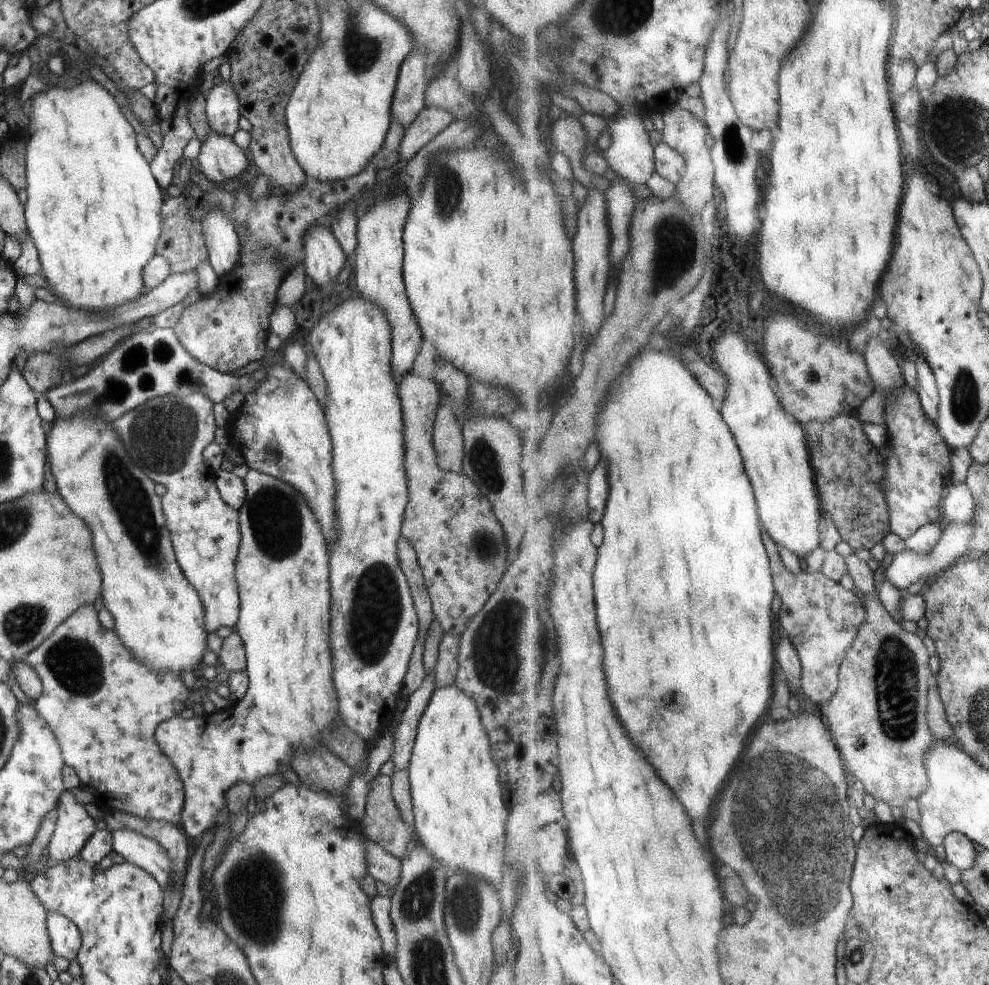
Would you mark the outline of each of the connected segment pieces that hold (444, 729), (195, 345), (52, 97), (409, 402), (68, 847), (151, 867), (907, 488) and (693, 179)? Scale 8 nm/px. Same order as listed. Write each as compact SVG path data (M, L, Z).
M456 683L432 693L417 726L407 771L418 844L424 846L448 874L466 872L500 890L504 880L505 834L510 810L503 801L498 766L492 758L480 712L474 700L456 688Z
M368 165L366 170L348 180L320 182L306 177L304 186L296 192L274 194L268 189L268 194L258 200L250 196L249 189L234 191L233 220L238 226L246 226L248 236L242 242L238 264L219 278L212 294L201 295L192 306L184 307L173 328L190 356L227 375L234 375L250 362L267 356L266 339L270 334L269 318L277 305L276 292L284 274L304 260L304 233L338 206L372 190L381 176L376 174L376 168Z
M83 75L77 81L70 90L51 86L29 98L31 123L25 129L28 196L25 222L36 246L46 288L70 306L94 312L134 302L145 293L142 269L156 255L156 243L162 234L164 198L150 163L138 149L136 134L140 129L136 122L90 76Z
M414 371L408 372L398 383L398 398L402 405L404 424L404 472L408 478L408 504L404 510L401 533L416 552L432 602L432 610L436 616L435 621L440 624L444 633L461 637L472 617L482 610L482 606L494 594L511 557L504 530L488 498L484 498L474 482L464 474L444 472L436 464L436 454L432 446L432 427L440 406L439 387L436 381L422 378L414 374Z
M70 790L60 794L56 809L58 817L46 855L56 862L66 862L79 856L86 842L97 831L96 823Z
M123 828L112 831L112 846L124 860L143 868L150 876L154 876L160 883L162 890L170 886L172 880L172 868L170 858L163 846L156 840L146 838L144 834Z
M904 388L900 392L896 392L894 400L887 401L884 409L885 424L891 433L891 450L890 456L886 457L886 465L888 466L888 474L886 474L886 498L890 504L891 524L893 532L901 536L904 540L908 540L914 534L918 533L922 526L928 524L936 524L943 517L943 500L944 490L946 490L946 482L950 482L953 478L953 452L954 449L943 435L943 431L932 420L927 411L923 408L923 400L920 393L914 388Z
M677 104L664 113L665 129L663 138L668 146L680 151L687 159L689 170L686 176L676 184L678 198L684 202L684 206L692 214L702 214L706 204L714 202L716 196L716 169L710 146L708 146L708 133L710 129L704 120L700 120L690 110L684 109Z

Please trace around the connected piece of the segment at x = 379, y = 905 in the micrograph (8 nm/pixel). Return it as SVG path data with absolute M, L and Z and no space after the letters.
M377 895L370 900L370 910L372 910L372 922L378 930L382 939L383 949L387 956L394 959L396 956L396 934L392 928L392 919L390 918L391 897Z

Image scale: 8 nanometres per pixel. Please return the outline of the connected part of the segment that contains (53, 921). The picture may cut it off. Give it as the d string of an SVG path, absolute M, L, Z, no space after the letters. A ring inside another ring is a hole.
M47 912L46 926L52 950L56 957L71 962L77 958L82 946L82 936L78 927L66 916L58 912Z

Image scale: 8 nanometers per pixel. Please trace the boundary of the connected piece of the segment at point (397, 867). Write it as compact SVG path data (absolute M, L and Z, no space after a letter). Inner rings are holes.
M363 833L360 834L364 838L364 846L366 846L366 870L374 880L381 881L388 888L394 890L398 884L401 873L401 859L394 858L390 853L380 848L378 844L374 844Z

